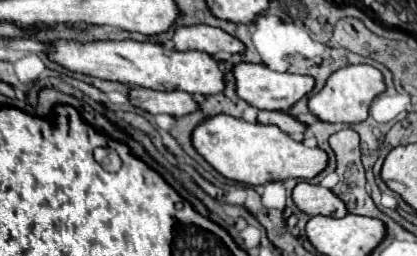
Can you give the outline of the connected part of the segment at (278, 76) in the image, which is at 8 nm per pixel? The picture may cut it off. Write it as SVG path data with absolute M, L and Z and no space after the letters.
M249 62L235 64L233 66L233 76L235 76L235 92L237 92L237 96L243 98L247 104L259 108L259 110L285 112L297 100L301 100L305 94L309 94L313 90L313 86L315 86L315 80L311 76L289 74L289 72L273 72L267 66L249 64Z

